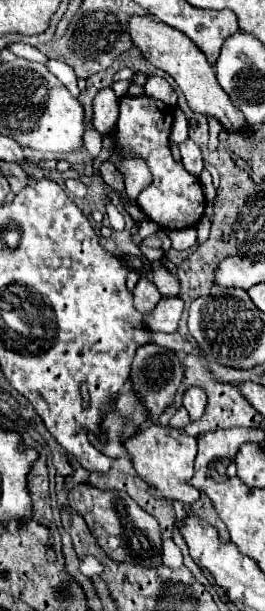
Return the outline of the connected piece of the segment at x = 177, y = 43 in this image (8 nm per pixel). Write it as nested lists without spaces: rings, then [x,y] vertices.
[[[133,16],[127,22],[127,26],[129,26],[127,32],[129,32],[133,44],[143,52],[147,62],[165,70],[169,76],[173,76],[173,80],[185,94],[187,104],[193,112],[199,112],[205,116],[215,116],[223,124],[223,128],[229,132],[241,130],[245,126],[241,112],[229,102],[229,96],[225,94],[225,90],[221,90],[219,82],[215,80],[215,70],[209,66],[209,62],[201,54],[201,50],[197,50],[197,46],[193,46],[193,42],[189,42],[189,38],[185,38],[185,34],[181,34],[179,30],[175,30],[171,26],[165,26],[163,22],[155,22],[151,16]]]

